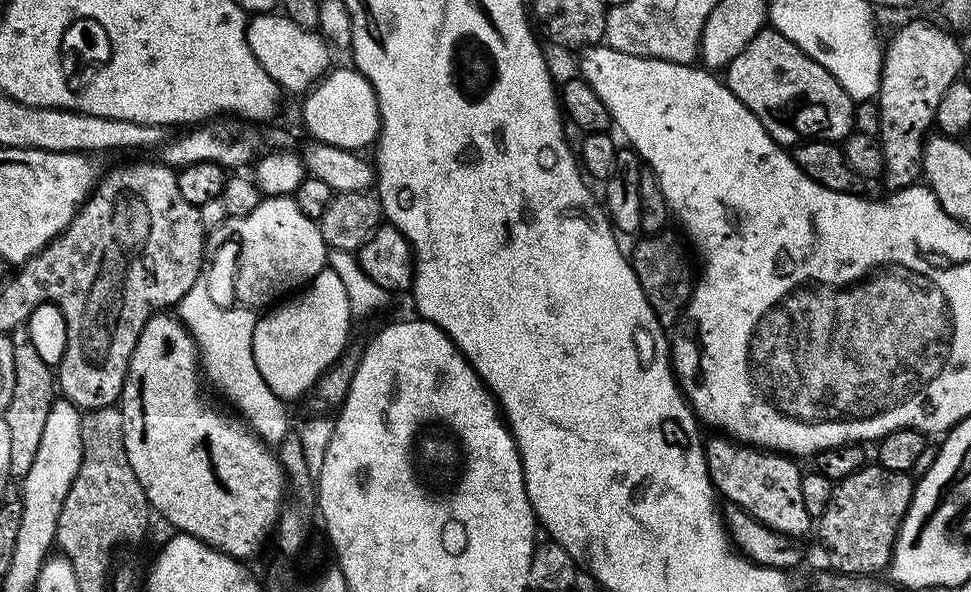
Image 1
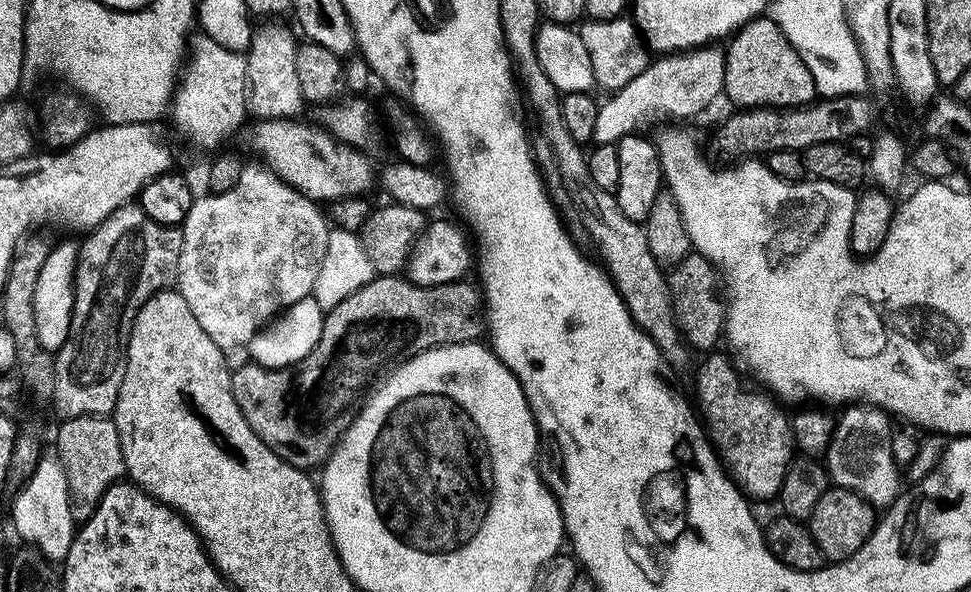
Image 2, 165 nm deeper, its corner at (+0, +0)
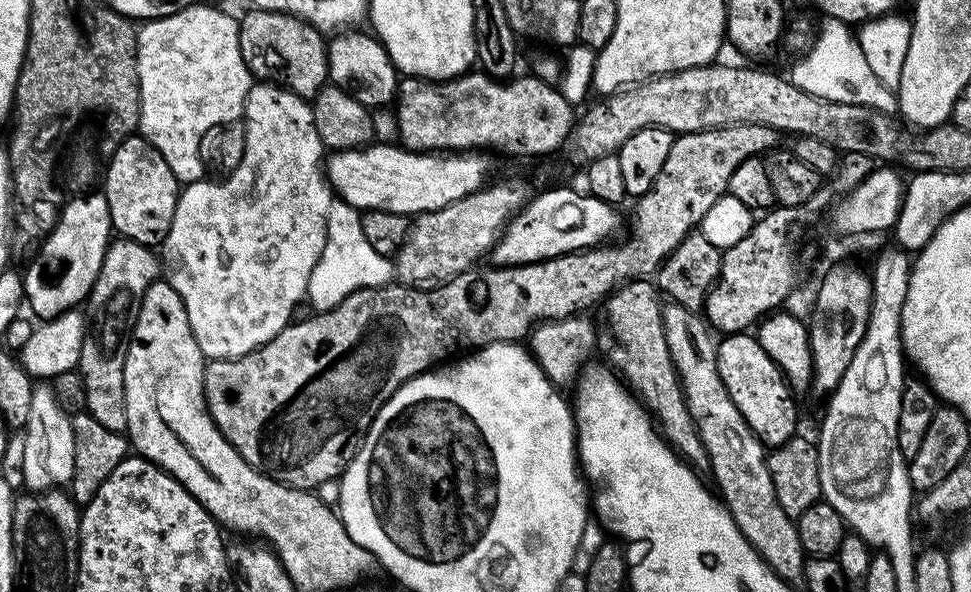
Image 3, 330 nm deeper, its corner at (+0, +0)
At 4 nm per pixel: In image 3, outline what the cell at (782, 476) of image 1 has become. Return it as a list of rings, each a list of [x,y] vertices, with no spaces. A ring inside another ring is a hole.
[[[747,331],[725,335],[716,345],[718,374],[726,386],[726,394],[734,398],[734,406],[746,418],[750,430],[766,446],[779,446],[797,435],[796,404],[793,392],[780,372],[779,366],[762,350],[755,335]]]

